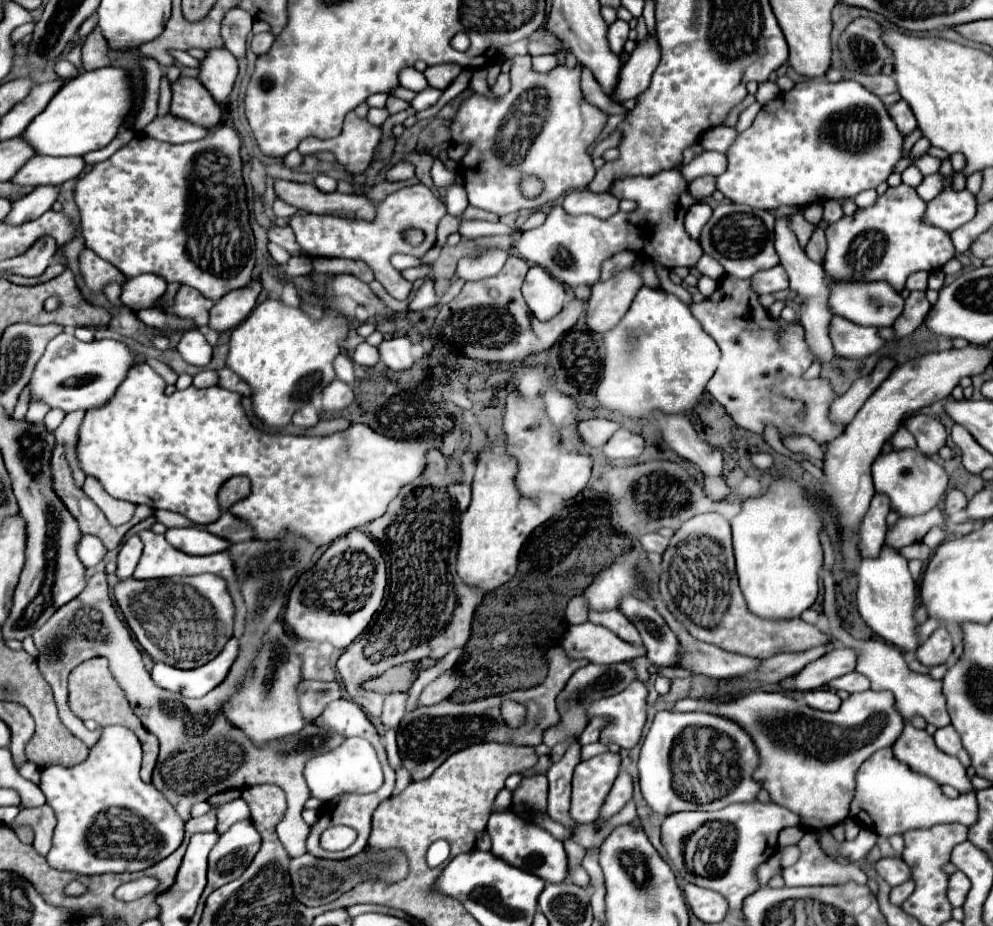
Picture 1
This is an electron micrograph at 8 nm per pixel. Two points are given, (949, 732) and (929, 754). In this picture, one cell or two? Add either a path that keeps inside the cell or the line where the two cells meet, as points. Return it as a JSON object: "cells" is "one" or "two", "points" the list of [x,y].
{"cells":"two","points":[[933,736],[935,745],[941,751],[943,751],[943,753],[947,753],[947,755],[952,755],[953,757],[957,757],[957,759],[967,768]]}

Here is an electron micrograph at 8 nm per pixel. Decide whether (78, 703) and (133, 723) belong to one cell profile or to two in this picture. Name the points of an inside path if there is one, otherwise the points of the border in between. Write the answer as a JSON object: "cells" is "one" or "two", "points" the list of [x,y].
{"cells":"one","points":[[96,698]]}

